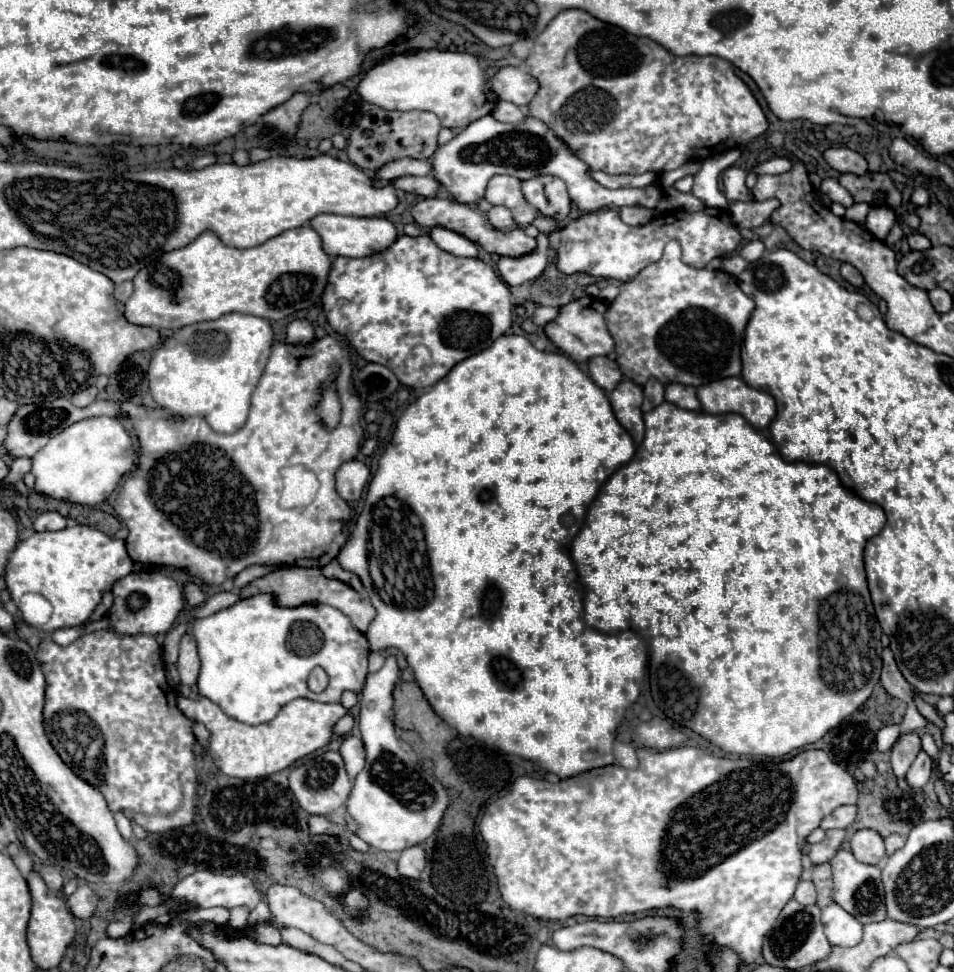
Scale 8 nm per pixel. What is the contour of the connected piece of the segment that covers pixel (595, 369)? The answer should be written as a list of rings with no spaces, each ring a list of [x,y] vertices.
[[[606,356],[592,358],[588,362],[588,368],[590,368],[592,380],[606,392],[612,392],[618,386],[618,382],[622,380],[622,372],[620,372],[618,364]]]

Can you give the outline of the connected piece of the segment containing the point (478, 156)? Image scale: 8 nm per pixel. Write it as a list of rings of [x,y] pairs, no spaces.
[[[492,116],[480,118],[466,126],[460,134],[456,134],[448,144],[438,146],[436,154],[432,156],[434,178],[462,204],[472,204],[484,198],[486,184],[496,174],[516,176],[518,180],[530,180],[544,174],[556,176],[566,182],[570,200],[576,204],[578,212],[590,214],[604,208],[622,208],[622,206],[644,206],[656,208],[658,202],[664,198],[658,186],[652,188],[630,188],[630,190],[610,190],[600,186],[590,176],[590,166],[582,162],[570,146],[558,138],[542,120],[534,116],[526,116],[518,124],[504,124],[494,120]]]

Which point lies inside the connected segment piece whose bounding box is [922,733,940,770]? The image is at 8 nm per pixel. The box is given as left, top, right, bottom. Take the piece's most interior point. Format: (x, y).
(928, 746)

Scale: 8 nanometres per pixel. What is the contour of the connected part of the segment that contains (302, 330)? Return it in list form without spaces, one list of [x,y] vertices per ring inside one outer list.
[[[294,320],[288,326],[286,340],[288,342],[306,342],[306,338],[314,338],[314,328],[308,320]]]

